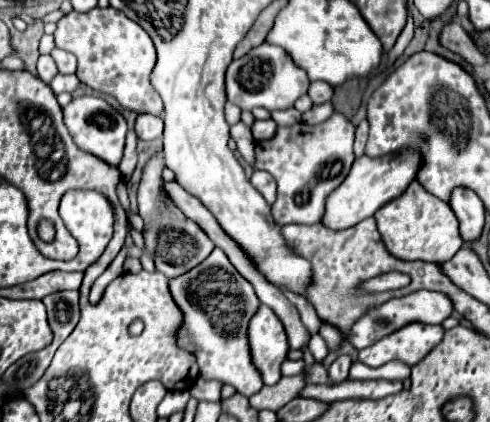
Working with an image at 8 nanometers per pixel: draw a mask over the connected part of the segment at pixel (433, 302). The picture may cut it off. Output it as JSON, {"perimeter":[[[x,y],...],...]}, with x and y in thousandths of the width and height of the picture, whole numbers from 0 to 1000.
{"perimeter":[[[857,687],[857,692],[841,692],[824,706],[804,706],[792,711],[788,720],[763,730],[755,744],[739,749],[722,773],[718,787],[706,791],[706,806],[714,806],[722,815],[727,829],[739,829],[755,815],[763,815],[767,806],[776,806],[780,796],[837,768],[837,763],[865,763],[865,768],[902,768],[918,744],[927,739],[922,730],[922,711],[906,697],[906,692],[882,692],[882,687]]]}

